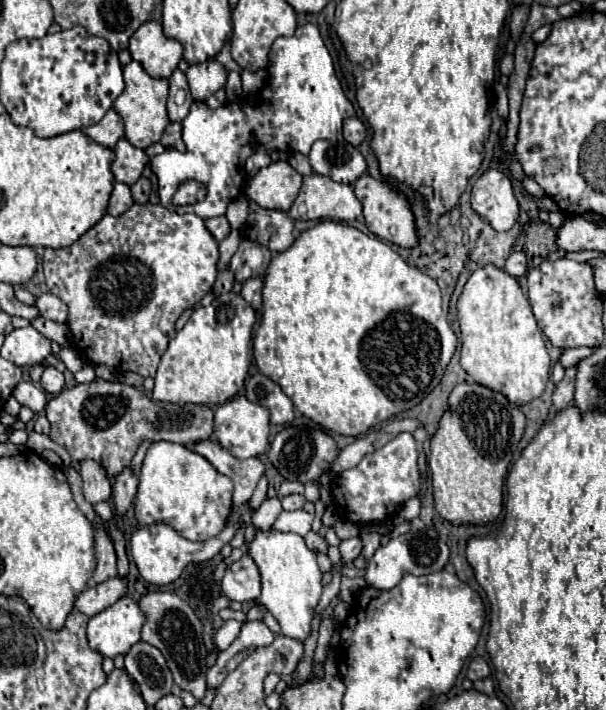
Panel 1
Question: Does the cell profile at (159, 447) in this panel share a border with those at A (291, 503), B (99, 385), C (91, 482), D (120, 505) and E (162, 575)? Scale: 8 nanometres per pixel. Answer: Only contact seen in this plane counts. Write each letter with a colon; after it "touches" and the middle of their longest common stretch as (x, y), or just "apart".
A: apart
B: touches (172, 442)
C: apart
D: touches (137, 489)
E: touches (179, 532)

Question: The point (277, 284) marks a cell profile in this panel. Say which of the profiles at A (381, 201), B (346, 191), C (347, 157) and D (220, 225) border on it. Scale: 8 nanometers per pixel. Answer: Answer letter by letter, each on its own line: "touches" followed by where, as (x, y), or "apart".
A: touches (382, 239)
B: touches (332, 220)
C: apart
D: apart

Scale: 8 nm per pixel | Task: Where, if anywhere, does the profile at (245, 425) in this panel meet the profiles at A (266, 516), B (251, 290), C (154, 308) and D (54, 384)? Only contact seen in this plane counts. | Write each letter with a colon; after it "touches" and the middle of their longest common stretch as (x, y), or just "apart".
A: apart
B: apart
C: apart
D: apart

